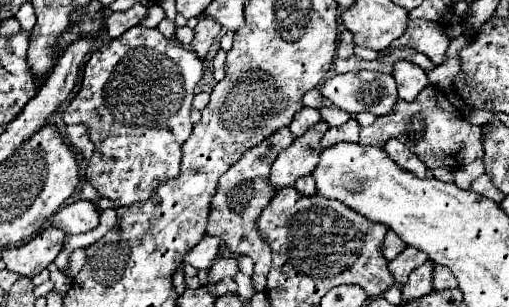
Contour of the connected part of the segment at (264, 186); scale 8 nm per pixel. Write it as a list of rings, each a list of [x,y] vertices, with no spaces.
[[[283,127],[283,129],[275,131],[271,137],[267,137],[263,143],[259,143],[253,149],[249,149],[247,153],[243,153],[243,157],[221,175],[219,189],[211,203],[207,233],[221,237],[221,241],[229,247],[229,251],[249,255],[255,261],[257,267],[251,277],[255,291],[265,291],[267,273],[271,269],[271,247],[267,245],[267,239],[263,237],[263,233],[259,233],[257,219],[261,215],[261,209],[265,209],[269,205],[269,201],[273,199],[273,195],[277,191],[269,181],[271,165],[273,165],[275,157],[279,155],[279,151],[289,147],[293,143],[293,139],[295,139],[295,135],[289,131],[289,127]]]

